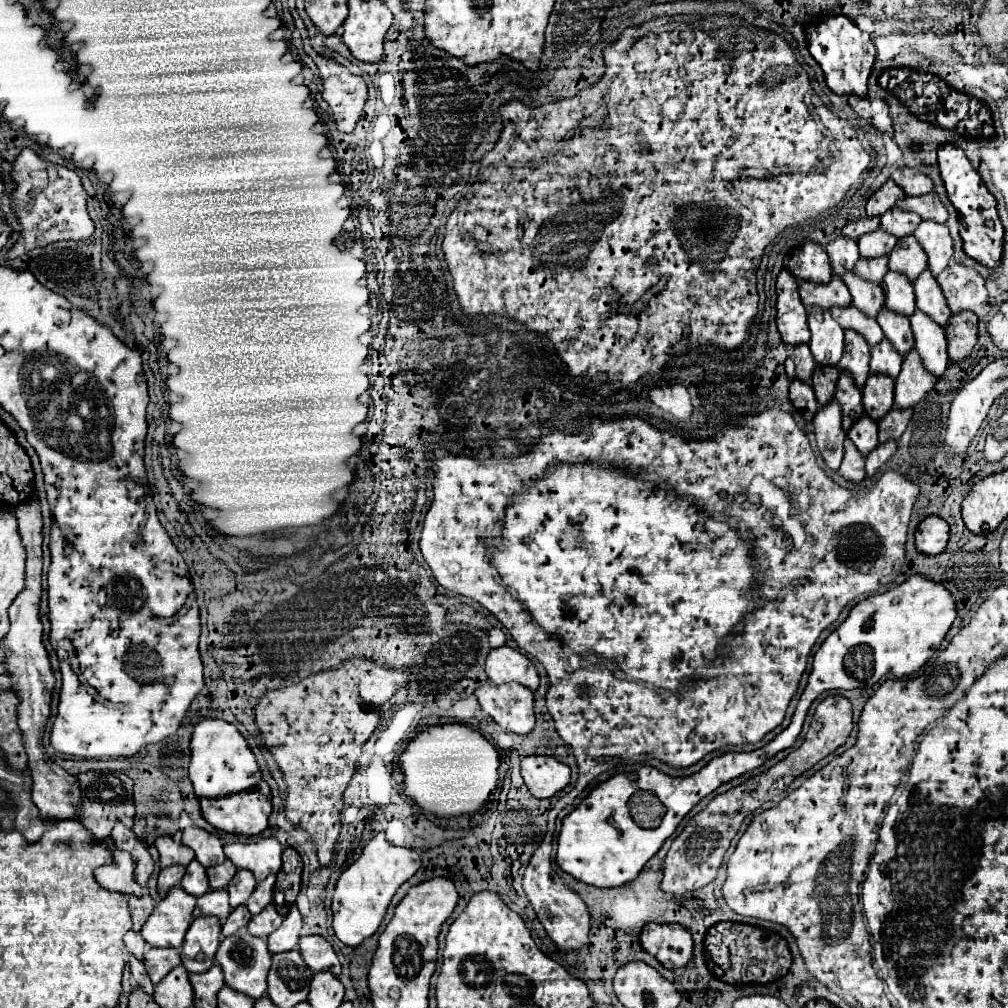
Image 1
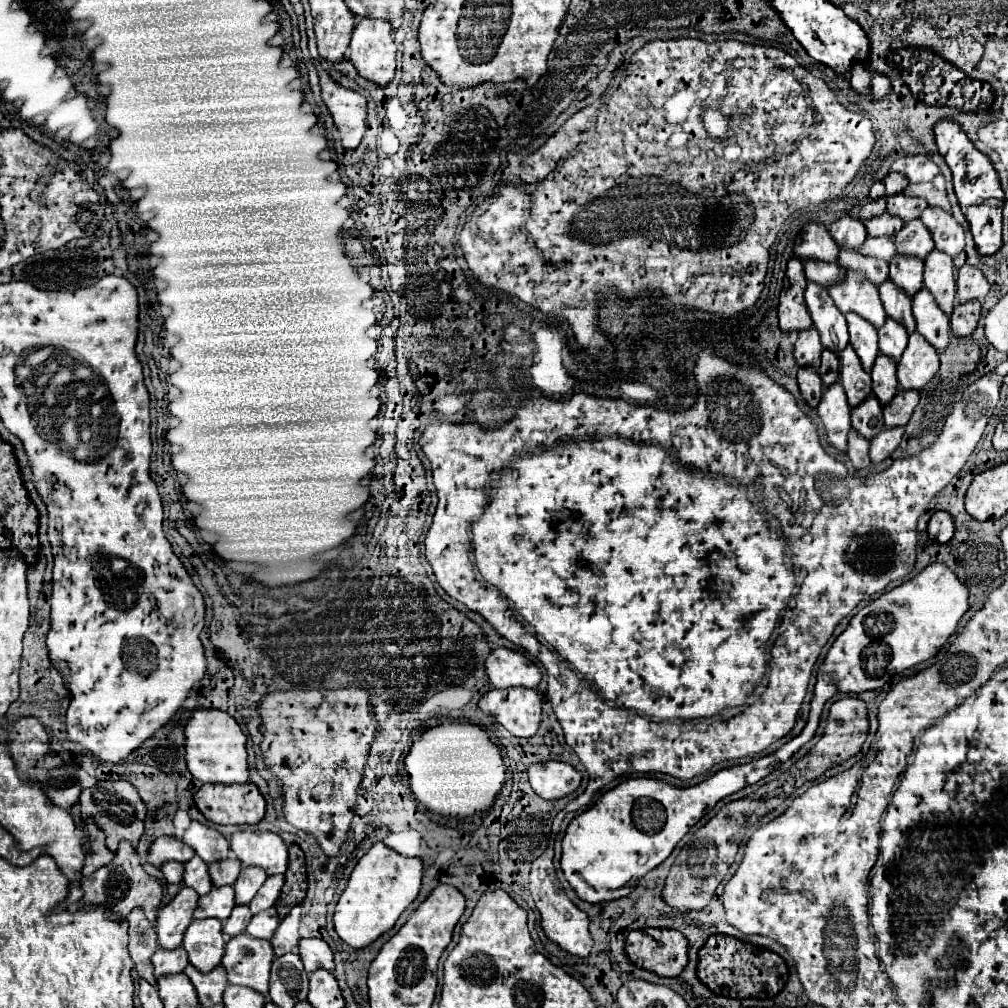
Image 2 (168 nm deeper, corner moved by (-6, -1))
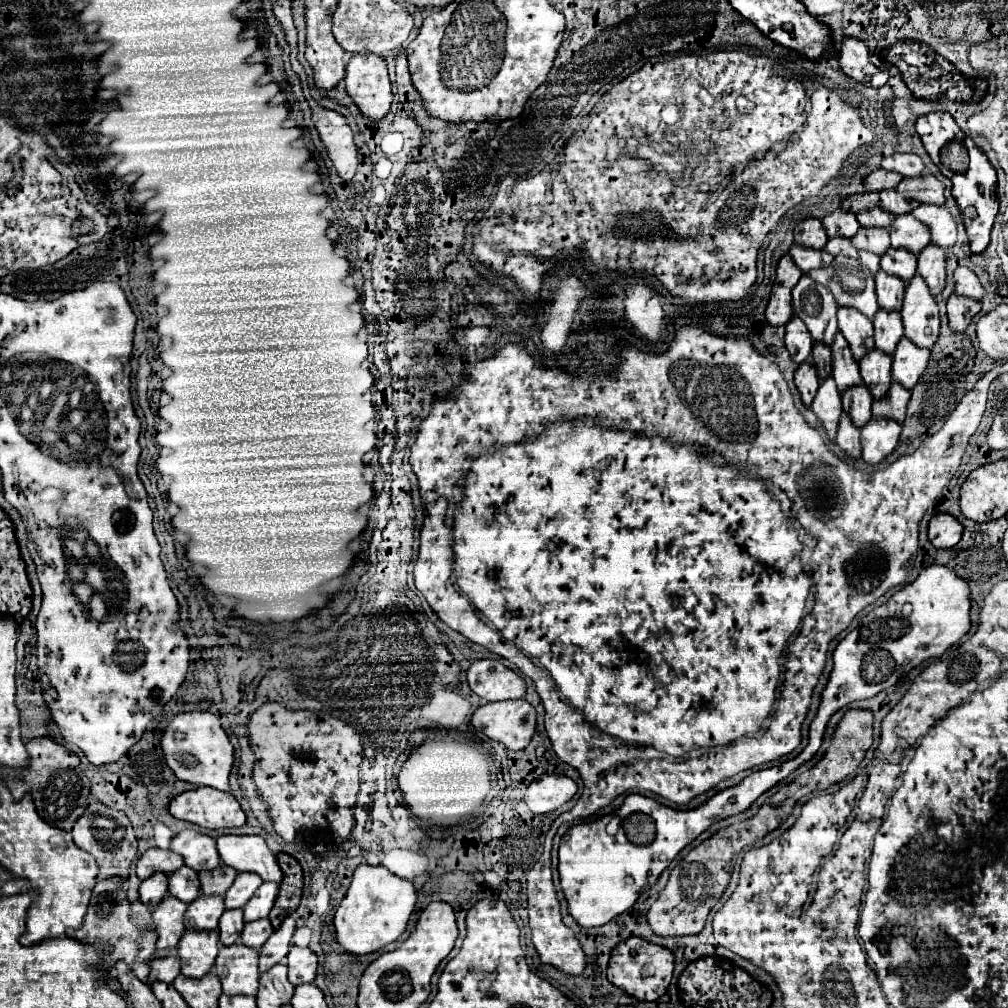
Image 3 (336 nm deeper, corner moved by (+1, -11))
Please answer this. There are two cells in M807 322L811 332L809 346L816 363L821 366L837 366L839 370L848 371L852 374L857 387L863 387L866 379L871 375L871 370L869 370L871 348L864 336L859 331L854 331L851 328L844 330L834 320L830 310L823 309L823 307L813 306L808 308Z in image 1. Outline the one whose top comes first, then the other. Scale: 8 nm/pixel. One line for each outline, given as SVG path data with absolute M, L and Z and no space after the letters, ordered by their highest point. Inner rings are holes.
M813 306L807 310L811 336L809 346L816 363L821 366L838 366L845 348L845 330L830 314L829 309Z
M851 328L846 329L844 354L842 354L837 368L852 374L852 378L859 388L864 386L866 379L871 375L870 358L871 348L864 336L859 331L854 331Z

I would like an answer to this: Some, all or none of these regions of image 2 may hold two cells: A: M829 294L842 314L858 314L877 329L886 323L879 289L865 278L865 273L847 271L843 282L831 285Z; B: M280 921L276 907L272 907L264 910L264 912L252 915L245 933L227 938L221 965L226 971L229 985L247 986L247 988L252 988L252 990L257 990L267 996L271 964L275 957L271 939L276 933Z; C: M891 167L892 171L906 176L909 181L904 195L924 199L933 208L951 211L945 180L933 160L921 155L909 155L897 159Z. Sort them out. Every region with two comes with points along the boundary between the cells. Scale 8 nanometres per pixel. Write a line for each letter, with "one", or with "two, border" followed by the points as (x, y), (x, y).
A: one
B: two, border (245, 933), (258, 937), (270, 941)
C: two, border (940, 174), (938, 173), (927, 182), (909, 183)

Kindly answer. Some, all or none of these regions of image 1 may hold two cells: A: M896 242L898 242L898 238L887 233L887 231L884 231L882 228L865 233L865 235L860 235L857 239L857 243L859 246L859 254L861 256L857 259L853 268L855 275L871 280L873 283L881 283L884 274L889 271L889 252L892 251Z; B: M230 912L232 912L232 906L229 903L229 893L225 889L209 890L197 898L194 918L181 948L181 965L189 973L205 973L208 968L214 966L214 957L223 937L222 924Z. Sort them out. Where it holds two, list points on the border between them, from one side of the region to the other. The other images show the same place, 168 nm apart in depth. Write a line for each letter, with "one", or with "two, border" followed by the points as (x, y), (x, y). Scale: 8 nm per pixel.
A: two, border (888, 255), (874, 257), (861, 256)
B: two, border (194, 917), (196, 915), (214, 915), (222, 922)

